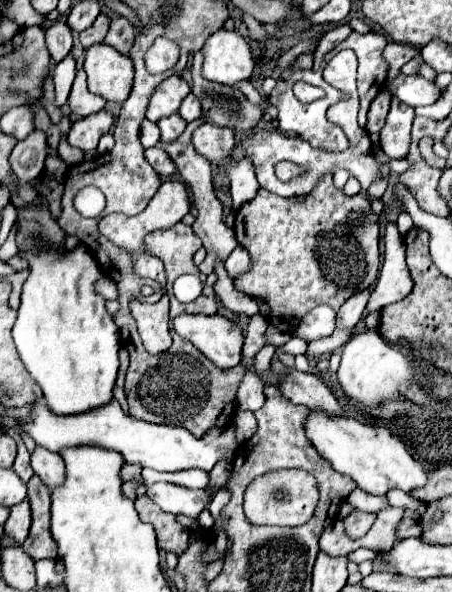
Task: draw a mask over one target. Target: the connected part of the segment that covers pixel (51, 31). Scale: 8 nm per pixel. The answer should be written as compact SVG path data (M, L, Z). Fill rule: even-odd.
M53 22L49 28L47 28L47 48L51 52L51 58L55 62L61 62L69 50L73 46L73 38L71 38L71 30L65 22Z

